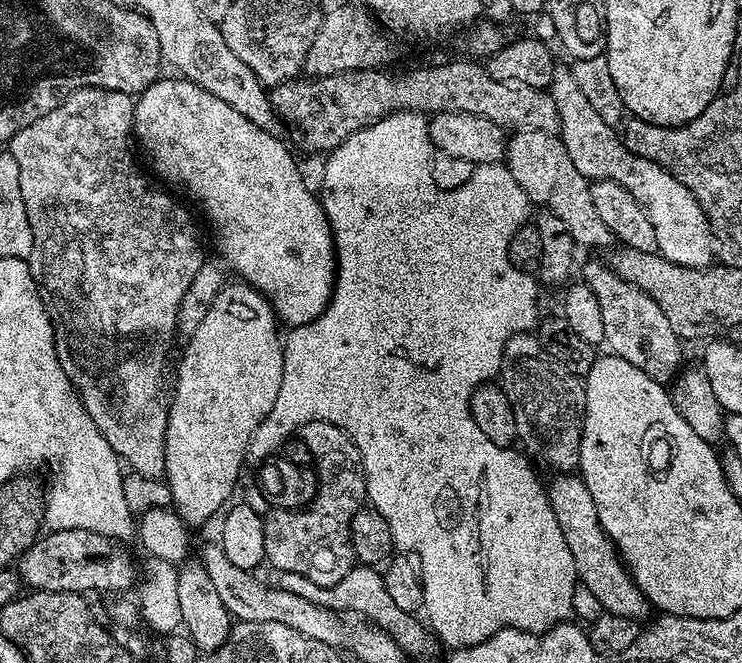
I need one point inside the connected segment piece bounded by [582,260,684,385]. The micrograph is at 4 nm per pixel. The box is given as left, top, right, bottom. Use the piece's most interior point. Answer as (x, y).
(634, 326)

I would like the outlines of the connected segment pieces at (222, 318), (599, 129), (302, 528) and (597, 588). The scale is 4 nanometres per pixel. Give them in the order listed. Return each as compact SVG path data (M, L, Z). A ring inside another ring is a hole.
M243 282L235 283L222 289L218 298L214 298L214 306L210 306L210 314L206 314L198 330L187 337L185 344L188 345L176 372L176 393L173 396L171 393L168 404L164 476L174 511L189 526L206 523L233 499L236 479L244 468L244 458L249 455L250 438L262 418L270 414L274 398L278 398L278 386L282 386L284 349L281 337L276 337L278 317L262 293Z
M557 67L550 85L550 95L554 100L554 110L558 112L560 127L558 135L566 146L566 154L570 154L574 167L588 179L609 180L618 182L618 186L626 186L630 194L646 210L646 218L650 218L650 226L654 226L656 252L670 262L687 268L707 268L714 260L714 241L708 219L698 206L694 194L674 178L662 166L650 162L650 158L642 158L630 150L626 150L621 133L613 125L602 122L598 110L590 106L586 94L574 82L574 74L567 67Z
M315 420L304 424L298 429L298 437L310 448L313 454L313 465L316 470L316 497L306 508L293 510L290 508L277 508L269 511L264 516L264 533L266 534L265 561L276 567L277 573L293 572L310 578L323 588L332 588L354 567L356 555L350 542L350 522L358 510L366 504L366 482L364 470L360 466L360 454L356 451L356 445L338 426L334 426L325 420Z
M556 474L553 477L552 485L549 483L546 488L548 501L554 510L554 518L558 518L558 526L562 526L562 538L566 538L566 546L570 546L576 575L583 591L585 588L601 604L604 612L637 622L643 621L643 616L650 612L649 602L636 585L616 545L602 530L594 498L590 498L590 490L586 490L579 475Z

